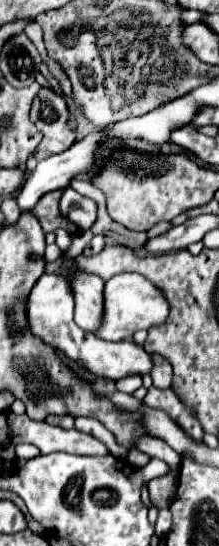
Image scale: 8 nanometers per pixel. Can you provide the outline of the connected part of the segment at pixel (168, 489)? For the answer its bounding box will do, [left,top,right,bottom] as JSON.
[148,469,178,509]

